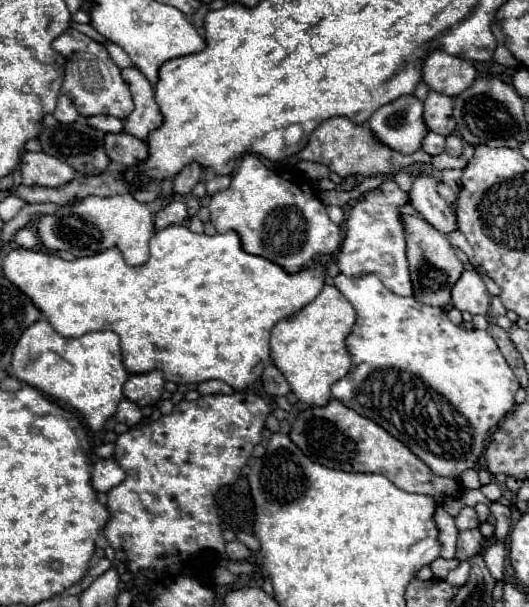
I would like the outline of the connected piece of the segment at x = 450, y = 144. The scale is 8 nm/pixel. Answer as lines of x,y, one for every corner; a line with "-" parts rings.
449,135
447,137
447,145
445,145
445,151
453,157
459,157
463,153
463,141
457,137
457,135

